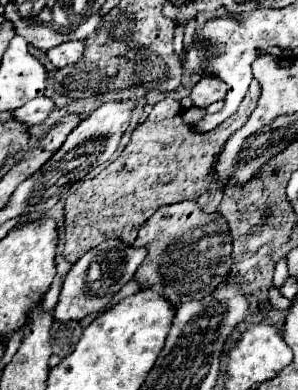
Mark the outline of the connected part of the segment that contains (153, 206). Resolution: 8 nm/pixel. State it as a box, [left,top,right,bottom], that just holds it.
[63,98,225,264]

